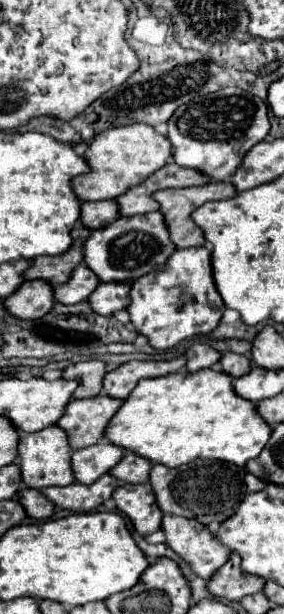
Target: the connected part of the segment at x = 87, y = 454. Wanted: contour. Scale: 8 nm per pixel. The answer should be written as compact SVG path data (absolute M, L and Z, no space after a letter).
M98 442L96 446L76 450L72 454L72 470L76 482L92 484L98 476L108 474L124 456L124 450L112 442Z

